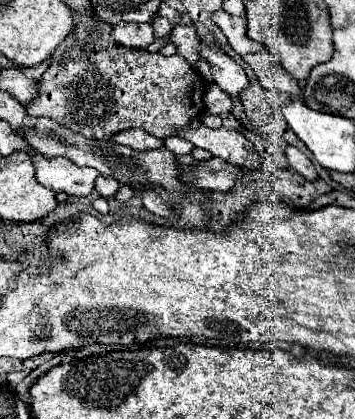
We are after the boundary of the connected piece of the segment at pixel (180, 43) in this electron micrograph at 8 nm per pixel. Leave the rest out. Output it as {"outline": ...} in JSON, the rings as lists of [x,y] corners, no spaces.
{"outline":[[[176,24],[170,32],[170,40],[176,44],[176,52],[182,54],[192,66],[196,66],[198,62],[198,42],[200,38],[196,36],[196,30],[192,26],[186,26],[186,24]]]}

